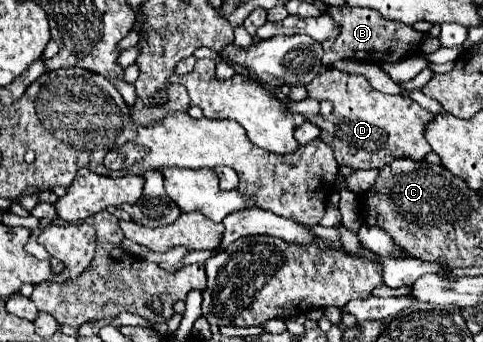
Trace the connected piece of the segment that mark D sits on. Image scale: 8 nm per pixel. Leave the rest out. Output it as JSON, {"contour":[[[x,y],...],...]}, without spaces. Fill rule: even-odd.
{"contour":[[[331,67],[307,85],[307,97],[317,101],[327,99],[333,103],[331,115],[309,117],[309,123],[321,129],[319,137],[335,151],[339,167],[347,165],[353,169],[379,169],[397,157],[419,161],[431,151],[423,131],[433,119],[433,113],[419,107],[411,97],[387,95],[373,89],[361,75],[345,75]]]}

